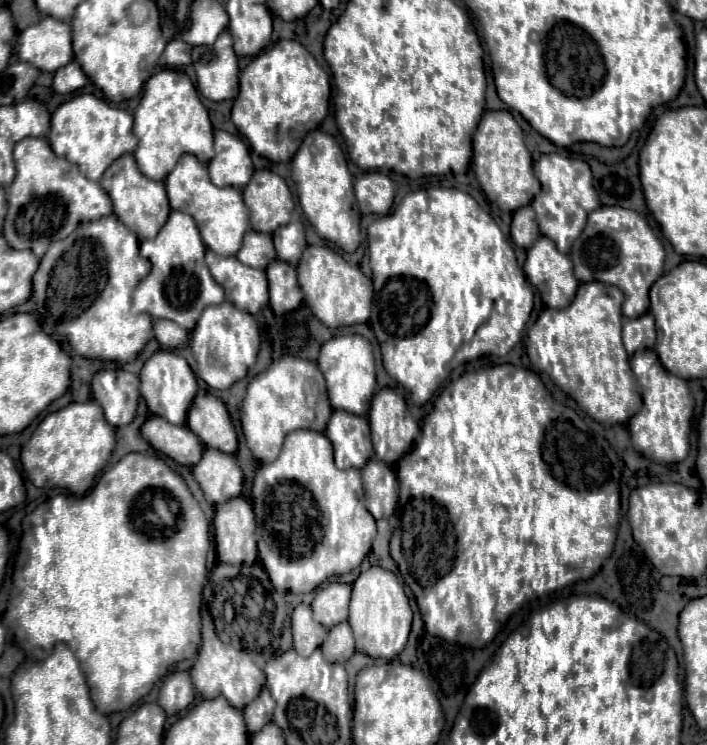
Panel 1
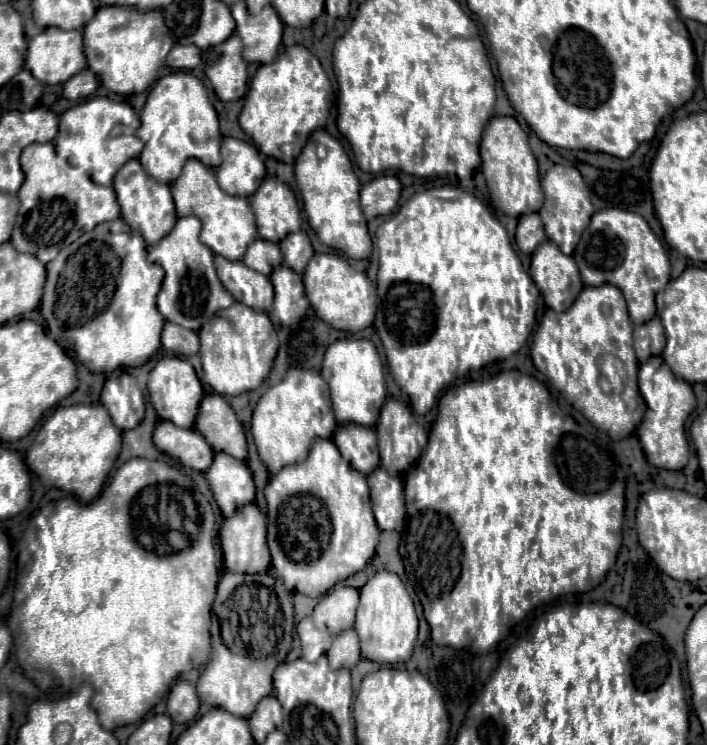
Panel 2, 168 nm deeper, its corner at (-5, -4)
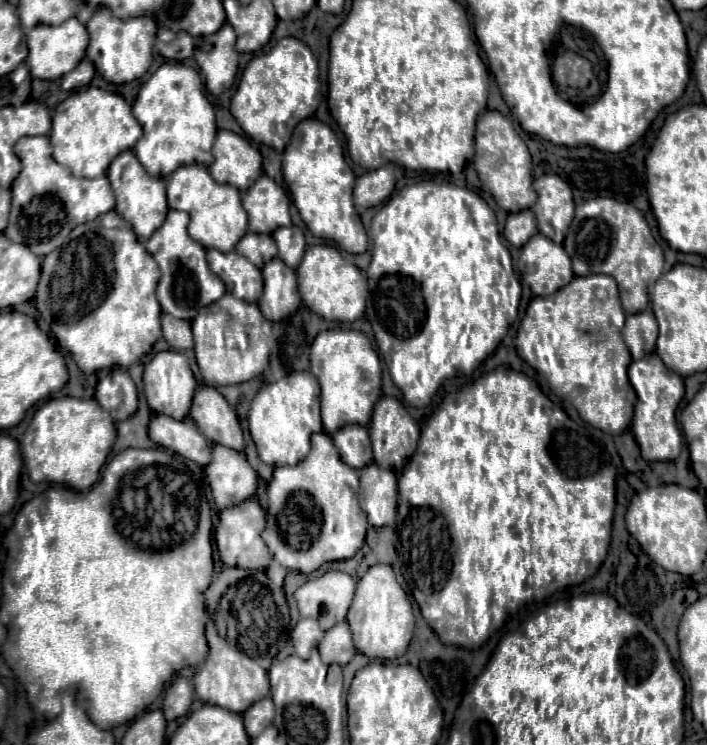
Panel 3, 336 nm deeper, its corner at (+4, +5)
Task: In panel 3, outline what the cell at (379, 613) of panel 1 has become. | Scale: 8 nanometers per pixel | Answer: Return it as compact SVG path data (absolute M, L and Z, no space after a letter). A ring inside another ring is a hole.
M388 564L370 566L358 580L354 602L348 610L346 622L350 624L356 650L366 654L368 658L392 660L406 652L414 632L414 614L402 586L394 576L394 570Z

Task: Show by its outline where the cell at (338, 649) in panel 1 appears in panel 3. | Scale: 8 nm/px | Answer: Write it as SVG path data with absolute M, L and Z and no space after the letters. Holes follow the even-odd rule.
M346 622L336 624L334 628L330 628L324 638L318 644L318 652L324 664L348 664L352 660L352 656L356 654L356 648L352 644L352 634Z

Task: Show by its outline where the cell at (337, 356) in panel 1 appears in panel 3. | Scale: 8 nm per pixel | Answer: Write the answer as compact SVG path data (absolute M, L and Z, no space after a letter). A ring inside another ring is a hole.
M334 328L320 332L310 348L310 370L320 382L322 390L322 424L328 434L336 432L342 424L370 422L374 402L380 398L380 358L370 340L354 330Z

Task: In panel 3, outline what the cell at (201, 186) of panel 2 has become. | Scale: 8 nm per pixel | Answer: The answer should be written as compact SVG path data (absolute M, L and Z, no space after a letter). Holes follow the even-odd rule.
M184 164L176 168L168 178L166 192L170 208L184 210L190 214L188 234L204 248L230 252L248 230L248 216L246 210L242 208L240 192L236 188L230 188L228 184L214 182L208 168L202 164Z

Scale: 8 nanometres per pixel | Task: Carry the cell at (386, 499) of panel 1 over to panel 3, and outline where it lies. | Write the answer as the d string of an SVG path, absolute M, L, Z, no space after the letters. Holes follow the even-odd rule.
M368 464L366 468L358 470L360 476L360 496L364 512L368 514L370 526L392 526L396 522L396 474L386 468L378 468L378 464Z

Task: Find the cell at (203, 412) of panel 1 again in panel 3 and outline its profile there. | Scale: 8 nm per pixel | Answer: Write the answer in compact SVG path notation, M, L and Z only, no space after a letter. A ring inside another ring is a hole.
M200 386L192 400L190 416L194 418L198 430L214 444L228 446L232 450L244 450L242 430L234 408L224 400L224 396L212 386Z

